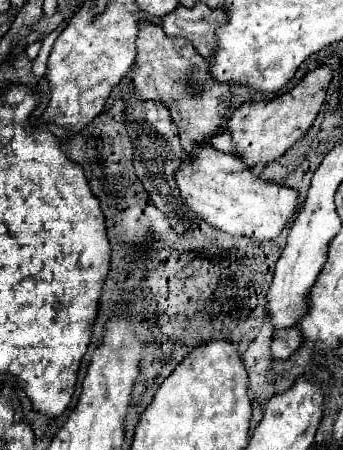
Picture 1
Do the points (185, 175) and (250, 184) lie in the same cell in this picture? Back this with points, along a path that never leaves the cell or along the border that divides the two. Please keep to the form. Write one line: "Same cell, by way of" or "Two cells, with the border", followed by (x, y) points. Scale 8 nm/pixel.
Same cell, by way of (213, 196)

